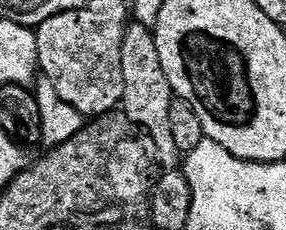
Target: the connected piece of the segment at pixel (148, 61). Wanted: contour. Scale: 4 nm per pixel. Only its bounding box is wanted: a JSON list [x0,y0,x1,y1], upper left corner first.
[121,22,181,170]

